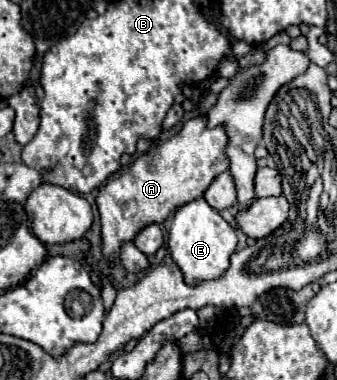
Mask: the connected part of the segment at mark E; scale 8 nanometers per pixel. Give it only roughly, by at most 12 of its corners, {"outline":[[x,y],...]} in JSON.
{"outline":[[204,197],[178,207],[168,247],[186,283],[220,277],[236,229]]}

